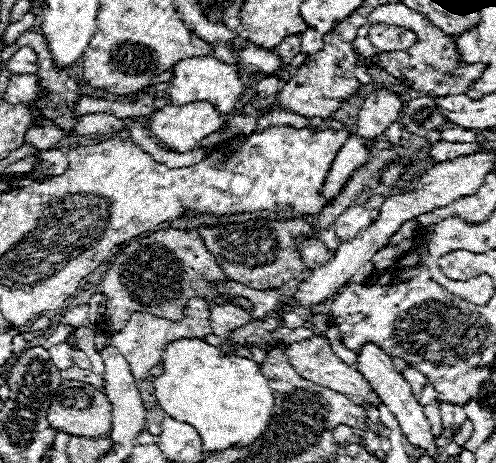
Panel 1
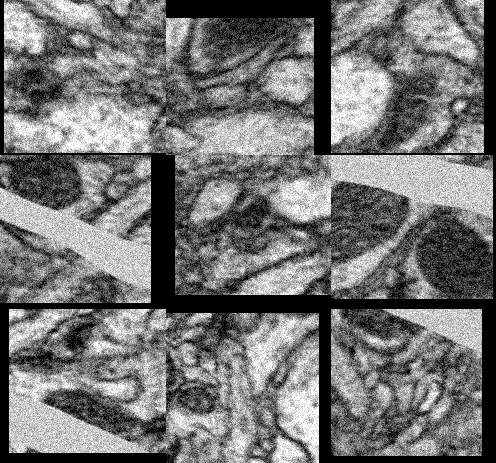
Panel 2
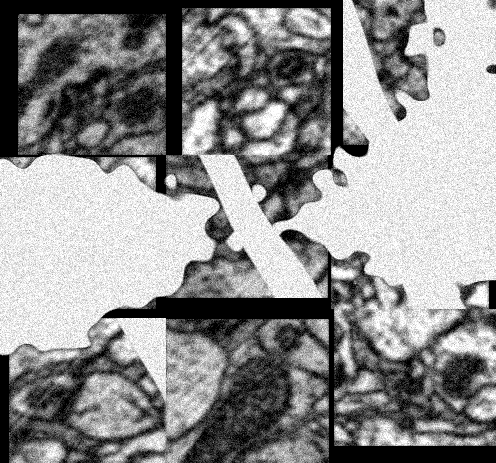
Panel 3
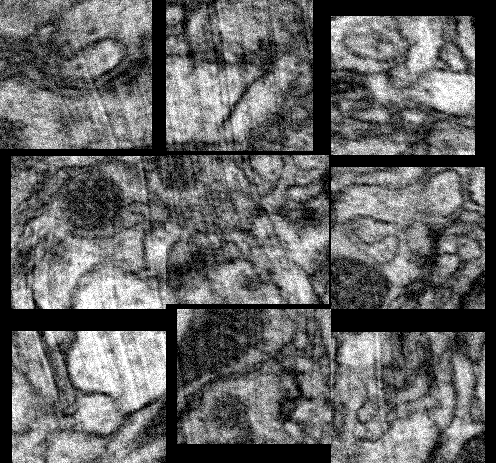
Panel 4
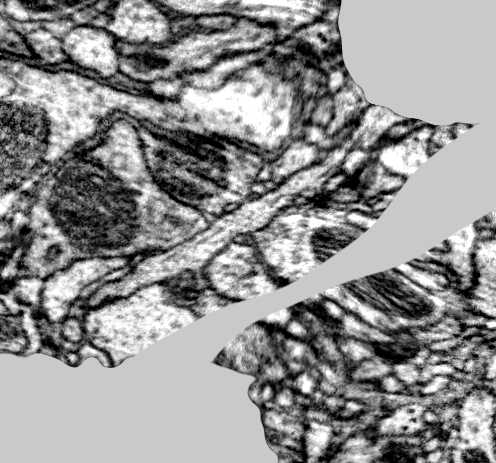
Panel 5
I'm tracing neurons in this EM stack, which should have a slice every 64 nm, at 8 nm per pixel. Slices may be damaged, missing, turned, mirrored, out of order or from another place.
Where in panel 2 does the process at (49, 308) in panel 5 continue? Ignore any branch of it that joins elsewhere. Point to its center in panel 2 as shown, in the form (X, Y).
(274, 339)

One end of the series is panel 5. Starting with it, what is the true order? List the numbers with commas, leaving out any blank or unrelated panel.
5, 2, 1, 4, 3

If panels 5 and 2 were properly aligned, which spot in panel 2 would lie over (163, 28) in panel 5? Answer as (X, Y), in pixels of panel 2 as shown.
(39, 39)

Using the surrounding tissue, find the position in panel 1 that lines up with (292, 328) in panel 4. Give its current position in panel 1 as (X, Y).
(364, 413)

